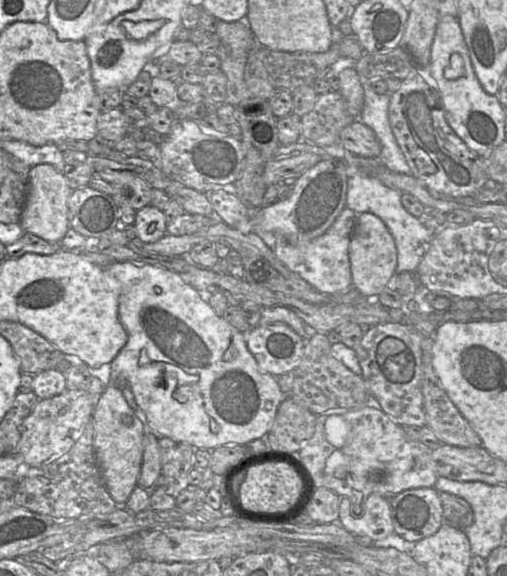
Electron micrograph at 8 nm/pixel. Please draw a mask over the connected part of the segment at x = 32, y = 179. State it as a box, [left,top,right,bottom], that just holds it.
[19,164,71,243]

